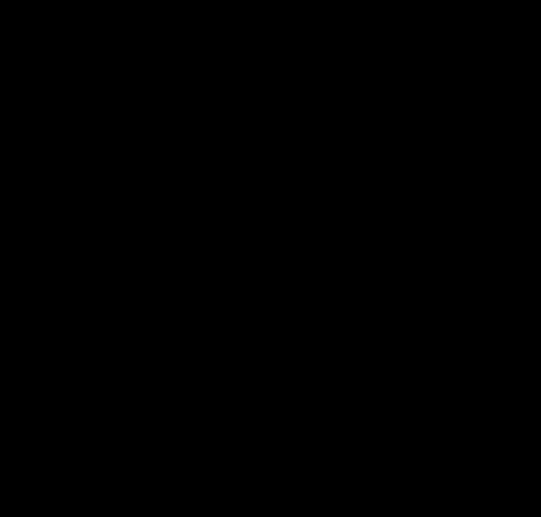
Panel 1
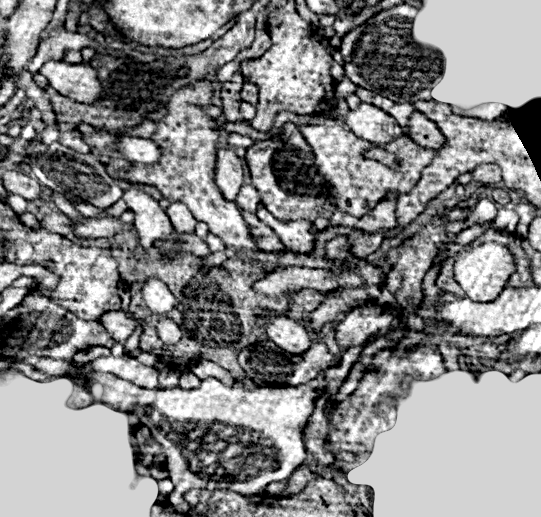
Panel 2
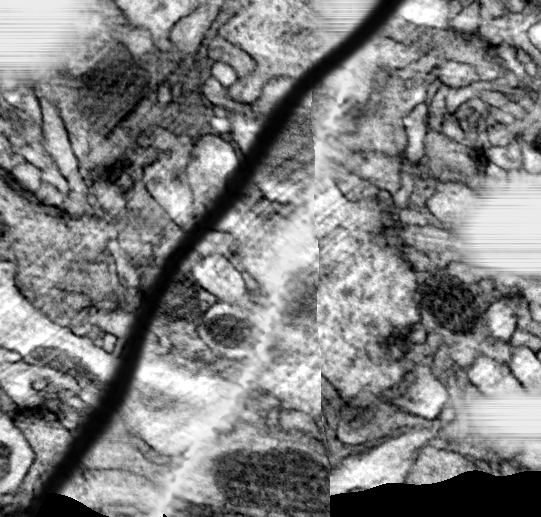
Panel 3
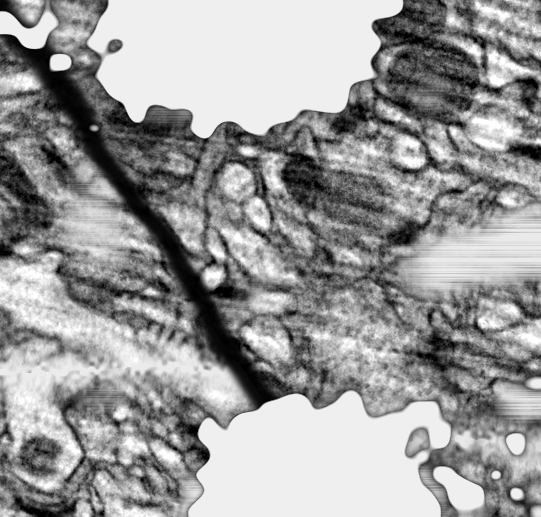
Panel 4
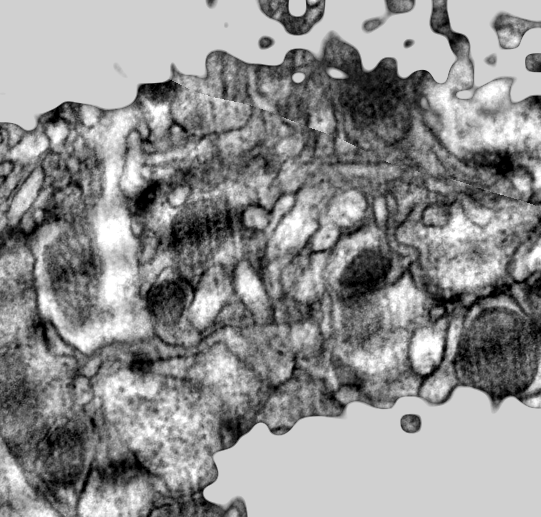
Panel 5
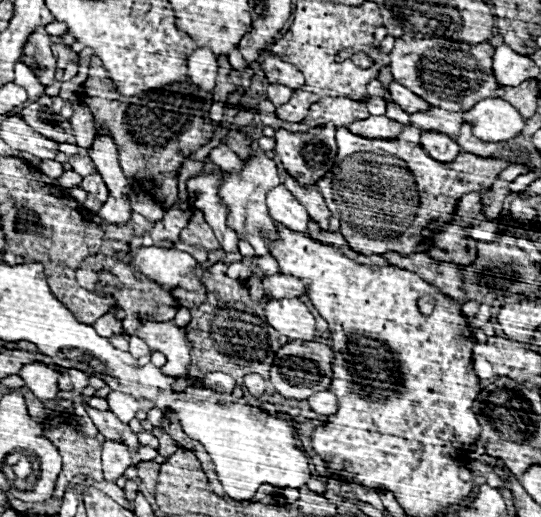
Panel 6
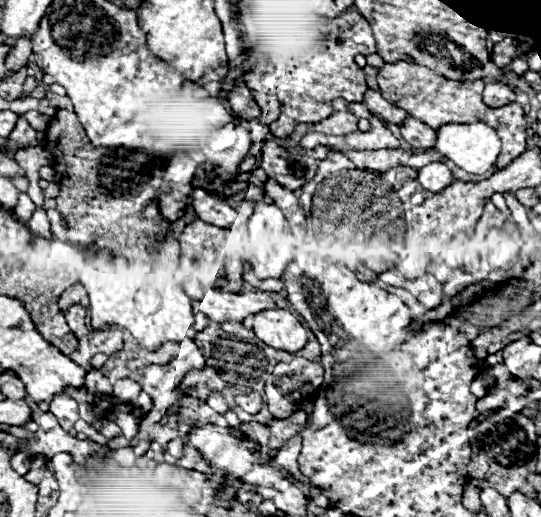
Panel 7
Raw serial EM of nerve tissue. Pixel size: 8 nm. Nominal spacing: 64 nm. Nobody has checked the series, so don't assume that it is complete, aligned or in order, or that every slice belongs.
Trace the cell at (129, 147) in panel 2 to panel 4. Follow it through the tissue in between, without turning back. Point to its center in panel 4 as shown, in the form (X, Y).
(180, 165)

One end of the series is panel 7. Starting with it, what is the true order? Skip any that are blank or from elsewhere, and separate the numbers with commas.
7, 6, 3, 4, 5, 2

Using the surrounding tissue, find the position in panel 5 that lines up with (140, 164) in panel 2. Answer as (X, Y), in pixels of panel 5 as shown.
(307, 115)

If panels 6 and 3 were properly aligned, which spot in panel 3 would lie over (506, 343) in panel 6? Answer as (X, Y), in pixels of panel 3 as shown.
(442, 232)

